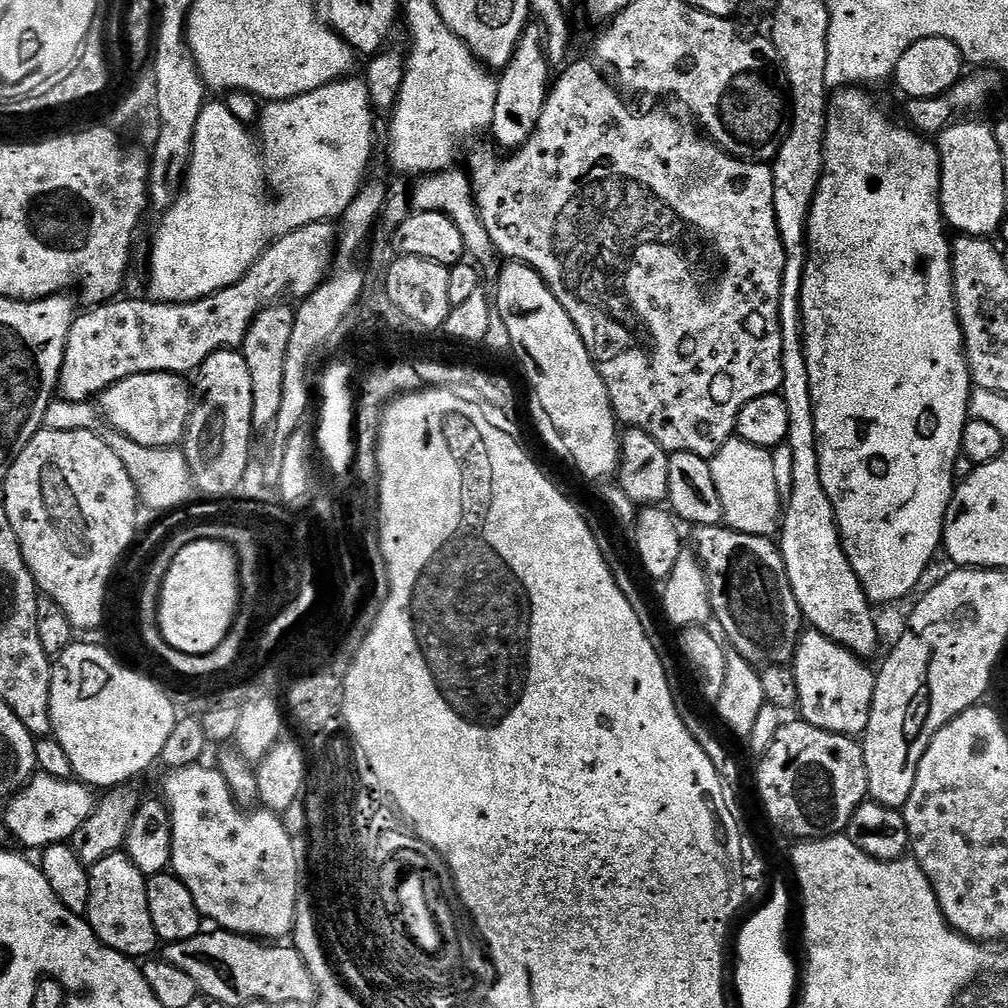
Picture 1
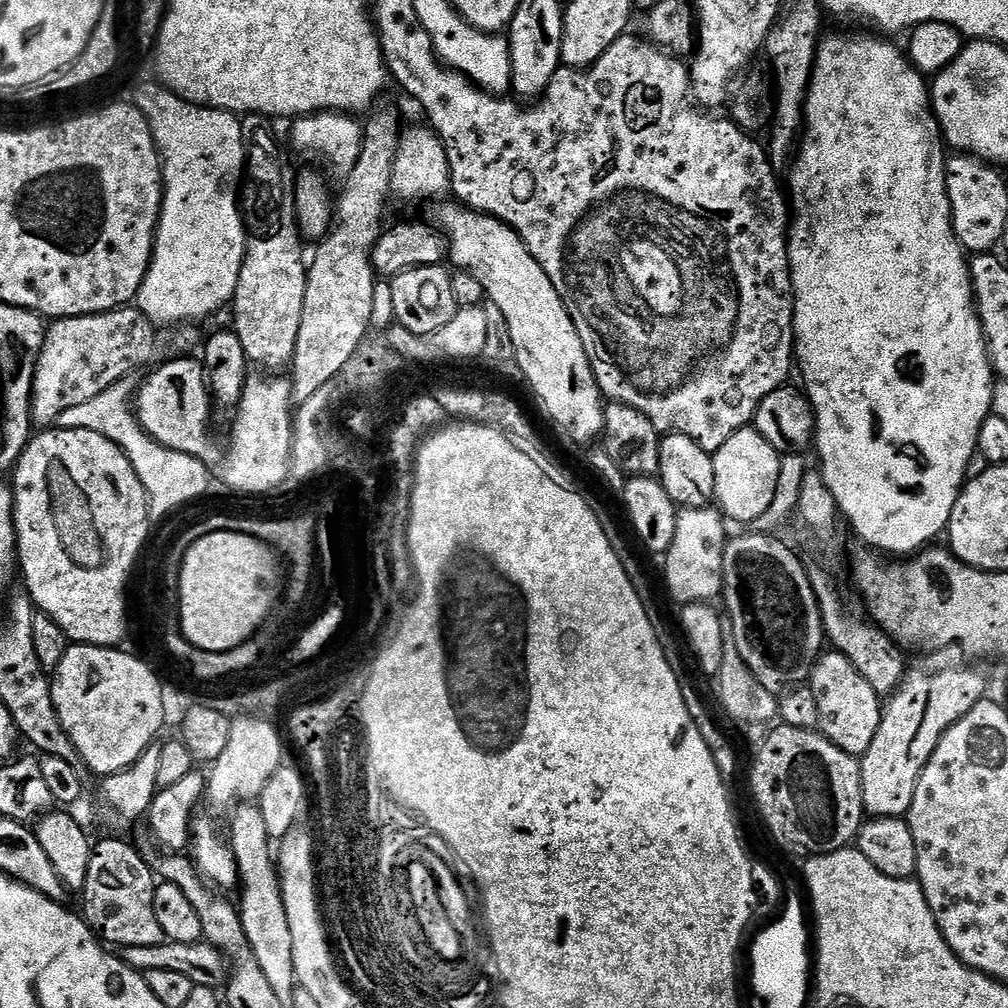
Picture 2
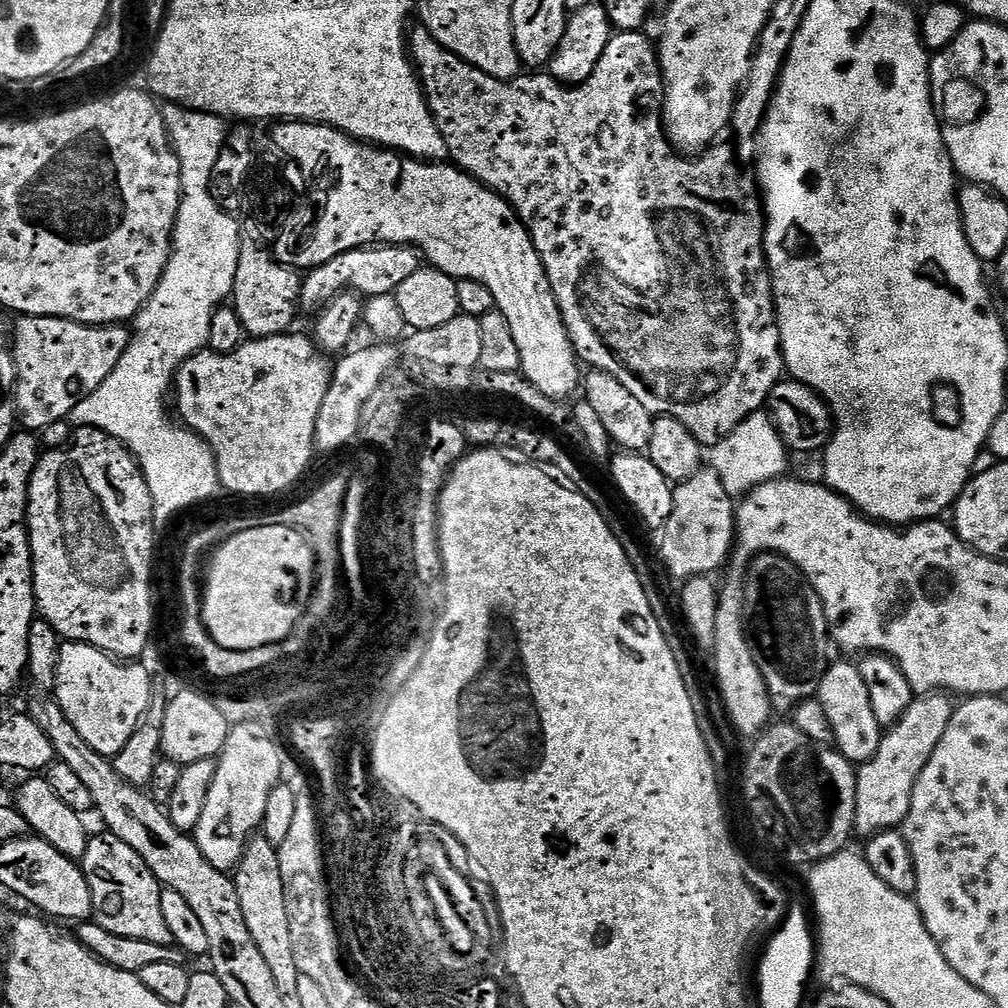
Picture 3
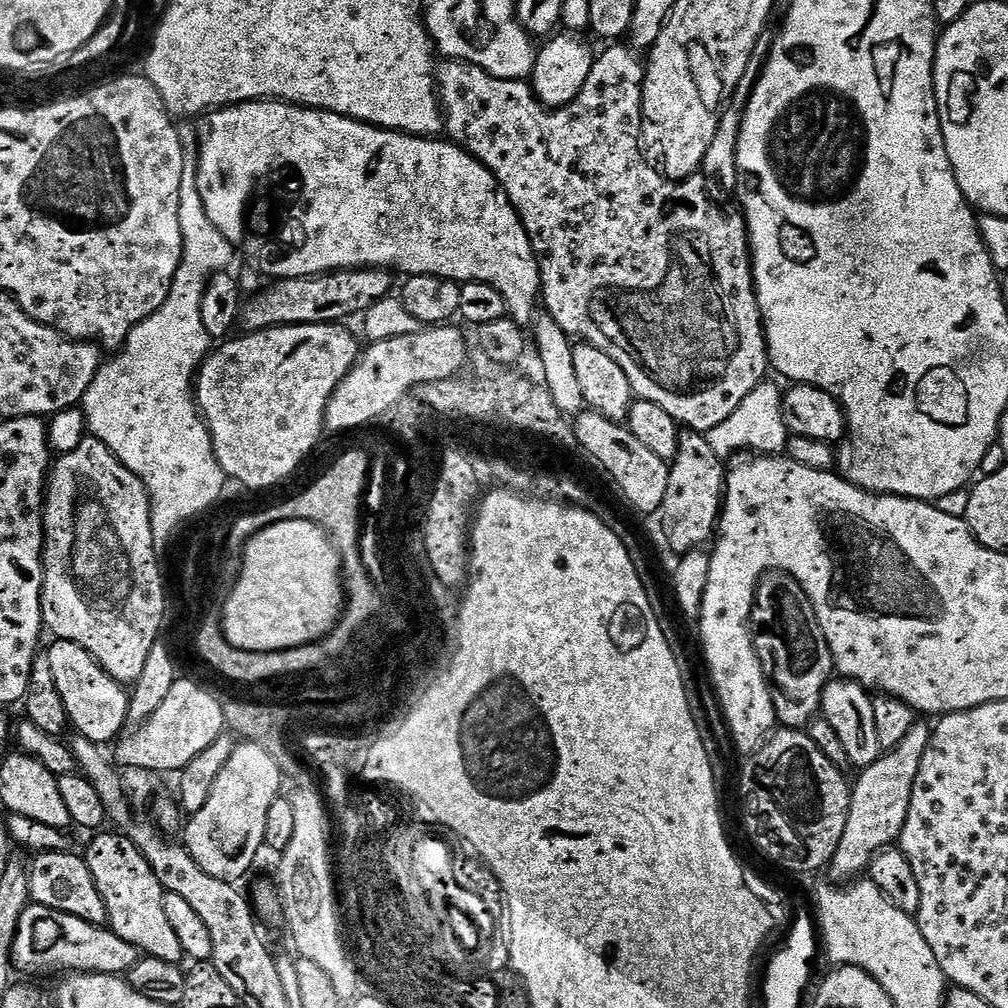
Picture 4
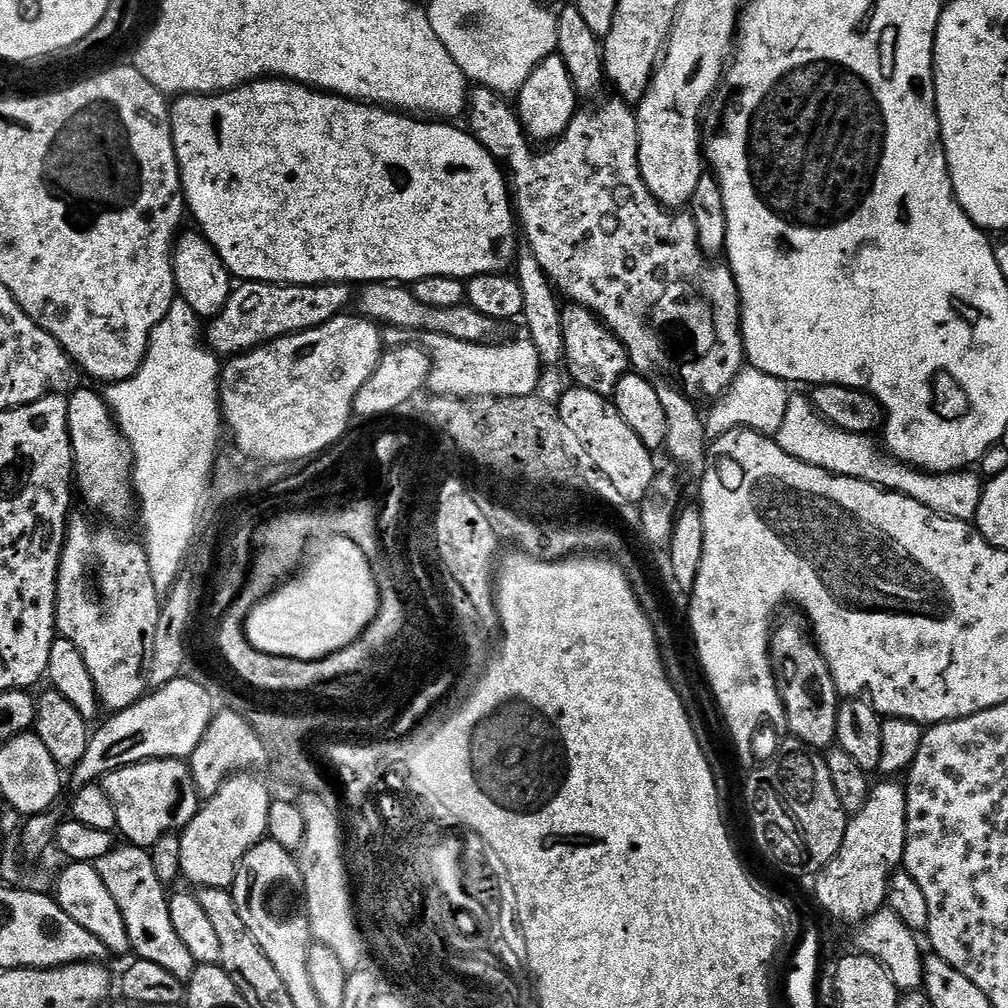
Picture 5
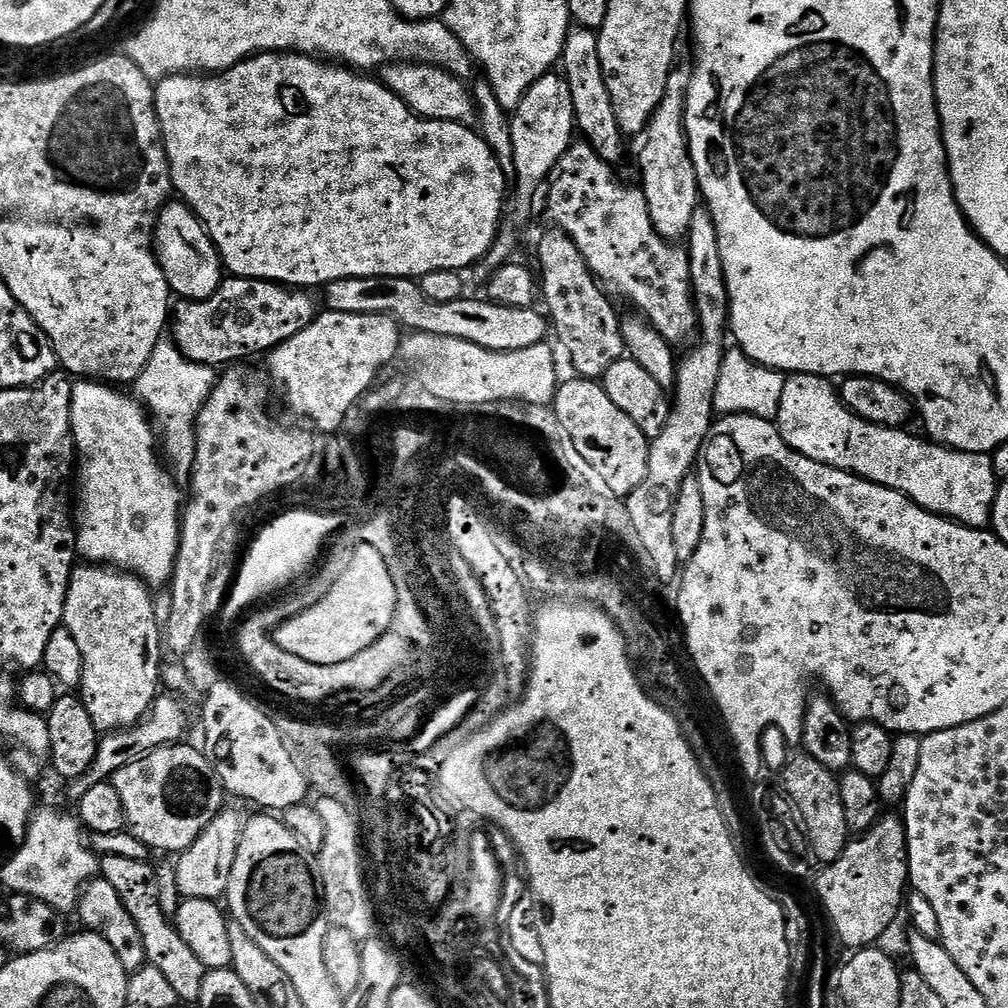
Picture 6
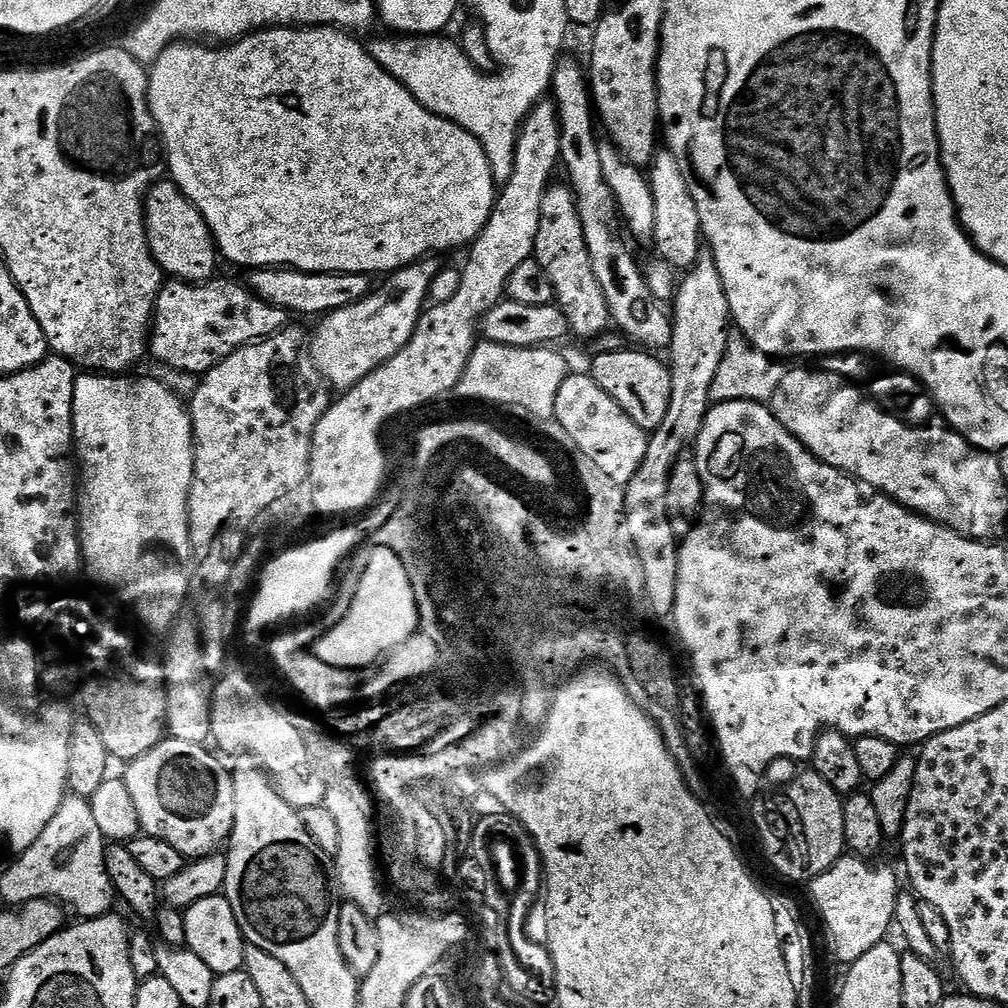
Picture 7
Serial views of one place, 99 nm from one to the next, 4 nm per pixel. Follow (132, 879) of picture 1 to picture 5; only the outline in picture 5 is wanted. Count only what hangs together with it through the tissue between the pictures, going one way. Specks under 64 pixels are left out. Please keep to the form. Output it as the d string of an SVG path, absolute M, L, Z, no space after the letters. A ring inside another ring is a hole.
M120 846L96 861L95 866L102 882L106 882L106 890L110 890L114 902L118 902L118 910L122 910L122 922L126 922L132 952L139 959L155 962L157 966L162 966L162 970L170 970L174 978L187 982L194 974L197 962L174 930L168 905L170 896L164 893L167 892L166 886L158 874L154 874L151 851L135 846Z

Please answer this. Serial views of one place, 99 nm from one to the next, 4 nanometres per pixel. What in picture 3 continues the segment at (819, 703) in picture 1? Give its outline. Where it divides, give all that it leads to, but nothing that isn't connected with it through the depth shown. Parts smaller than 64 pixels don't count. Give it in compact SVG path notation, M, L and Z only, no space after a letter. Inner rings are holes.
M833 663L824 671L818 693L819 702L829 718L833 730L836 751L843 754L854 766L865 764L874 754L878 754L882 729L874 718L874 709L870 707L870 694L866 691L866 682L859 667L853 664Z

